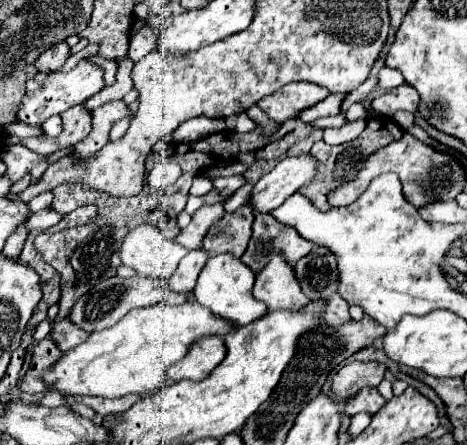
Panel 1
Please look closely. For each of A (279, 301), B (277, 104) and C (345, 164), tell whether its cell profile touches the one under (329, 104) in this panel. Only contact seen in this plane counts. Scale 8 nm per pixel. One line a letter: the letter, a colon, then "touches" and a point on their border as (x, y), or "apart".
A: apart
B: touches (312, 105)
C: apart

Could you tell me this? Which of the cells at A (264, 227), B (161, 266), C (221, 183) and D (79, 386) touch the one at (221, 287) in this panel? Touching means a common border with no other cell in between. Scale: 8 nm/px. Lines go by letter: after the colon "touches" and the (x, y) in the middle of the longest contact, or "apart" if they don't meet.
A: touches (247, 266)
B: apart
C: apart
D: touches (213, 314)

